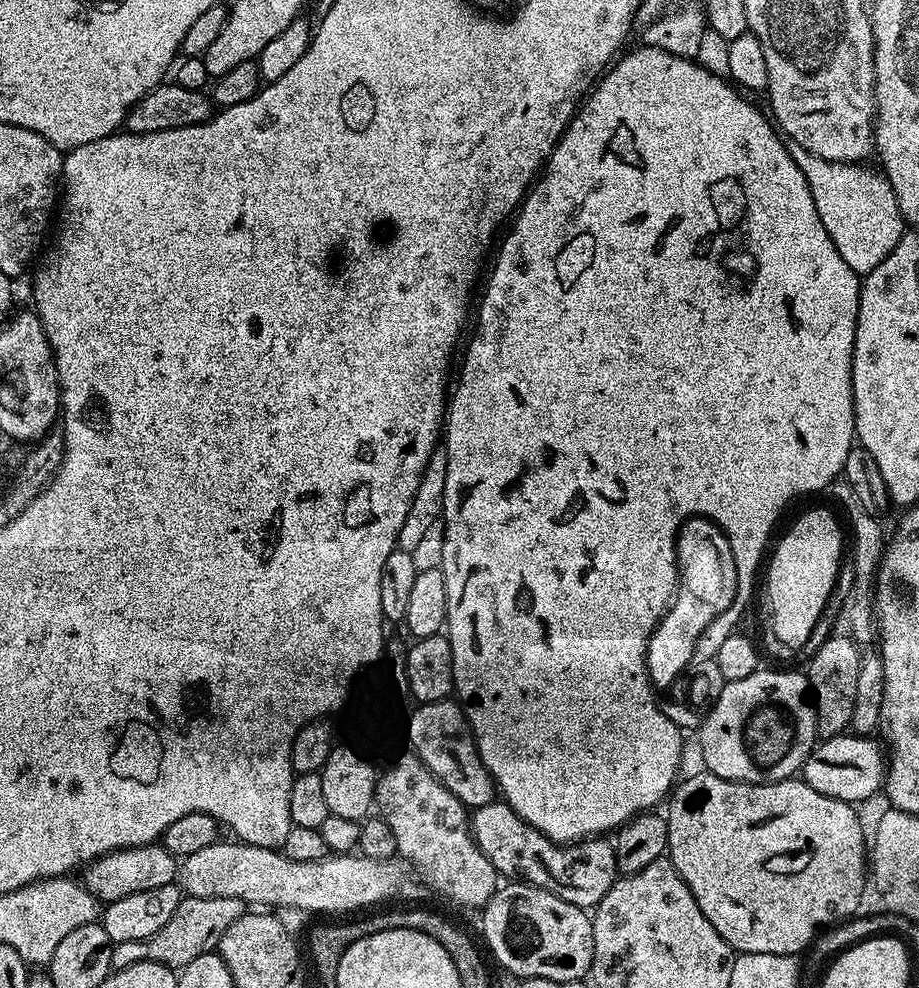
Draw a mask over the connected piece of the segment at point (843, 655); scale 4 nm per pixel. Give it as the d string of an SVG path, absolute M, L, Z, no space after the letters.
M832 636L816 653L812 656L812 665L806 668L806 675L808 683L810 685L811 695L814 697L814 703L816 705L816 726L821 737L827 738L829 736L839 736L845 731L852 723L852 715L854 714L854 694L858 691L858 670L860 669L860 657L862 655L861 649L856 649L856 644L848 636Z

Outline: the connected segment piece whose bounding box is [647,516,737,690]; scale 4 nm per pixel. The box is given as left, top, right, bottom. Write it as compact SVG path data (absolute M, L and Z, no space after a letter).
M689 516L683 521L676 536L676 564L676 599L647 644L648 677L658 690L666 690L690 665L706 626L728 609L737 596L737 562L732 544L712 520L704 516Z

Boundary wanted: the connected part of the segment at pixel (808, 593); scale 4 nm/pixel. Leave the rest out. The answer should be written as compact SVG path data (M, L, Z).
M812 508L789 526L788 533L774 548L775 544L766 564L768 604L772 607L770 627L786 646L800 650L811 638L840 572L840 524L834 513L824 508Z

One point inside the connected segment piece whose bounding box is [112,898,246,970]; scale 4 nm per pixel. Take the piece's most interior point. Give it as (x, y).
(197, 926)

